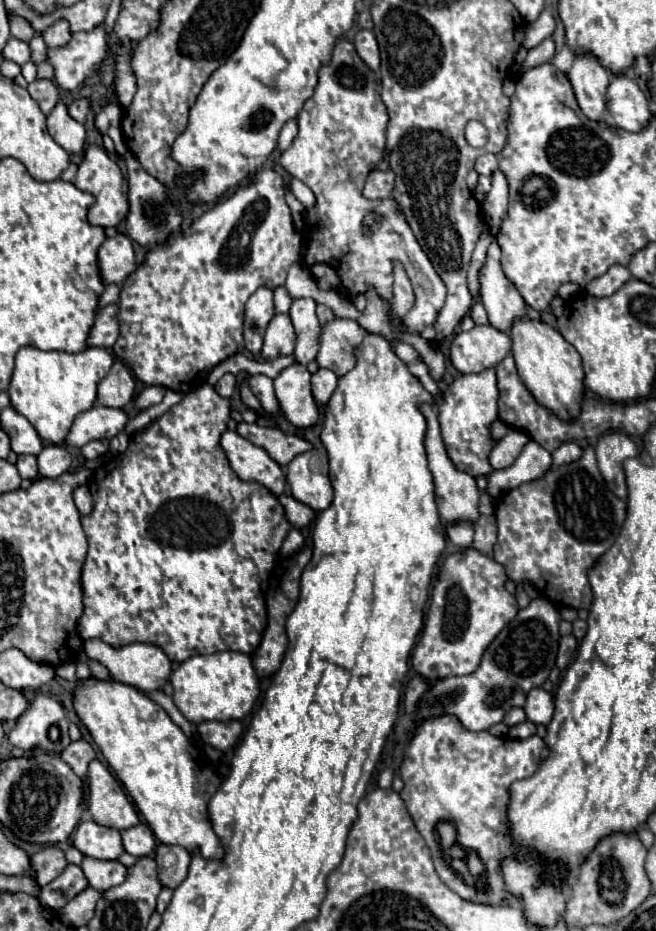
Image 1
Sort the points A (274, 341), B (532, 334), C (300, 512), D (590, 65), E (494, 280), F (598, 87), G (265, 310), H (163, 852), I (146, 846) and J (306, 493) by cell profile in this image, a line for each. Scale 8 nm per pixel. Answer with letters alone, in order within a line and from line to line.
A
B
C
D F
E
G
H
I
J

